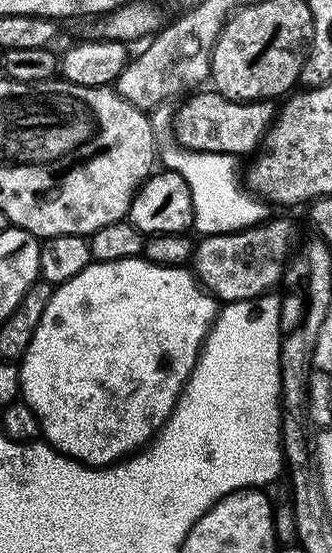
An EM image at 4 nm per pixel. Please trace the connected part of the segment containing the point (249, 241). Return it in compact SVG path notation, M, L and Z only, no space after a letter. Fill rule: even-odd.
M270 217L255 227L248 227L242 231L219 233L218 235L203 235L196 240L191 258L191 270L197 277L198 283L222 304L235 301L257 299L258 296L272 292L276 283L282 282L285 265L291 258L294 250L293 223L289 219Z

